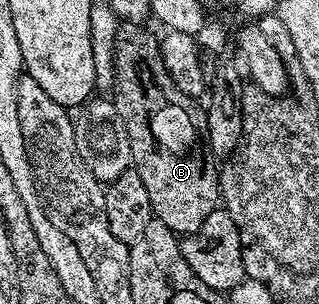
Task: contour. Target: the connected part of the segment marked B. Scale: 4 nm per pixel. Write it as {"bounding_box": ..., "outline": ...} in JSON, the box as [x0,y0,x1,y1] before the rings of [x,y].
{"bounding_box":[111,21,222,236],"outline":[[[122,21],[117,27],[115,52],[113,53],[113,89],[111,101],[127,128],[131,140],[132,169],[143,180],[147,196],[151,196],[153,217],[159,219],[171,232],[178,236],[194,234],[203,228],[203,220],[219,208],[222,201],[218,182],[219,162],[209,151],[206,111],[194,99],[187,97],[173,83],[161,55],[158,35],[148,34],[144,25]]]}

